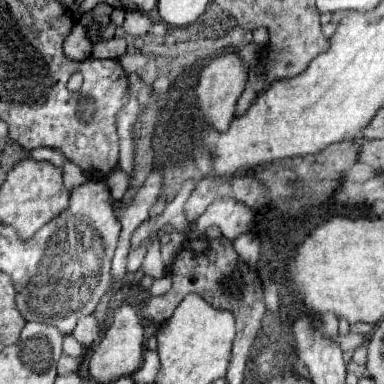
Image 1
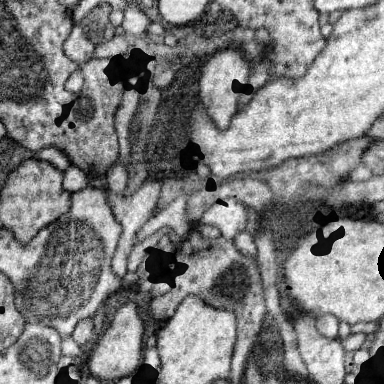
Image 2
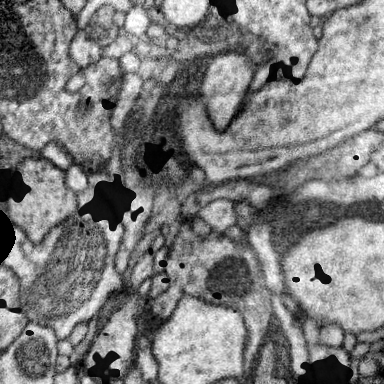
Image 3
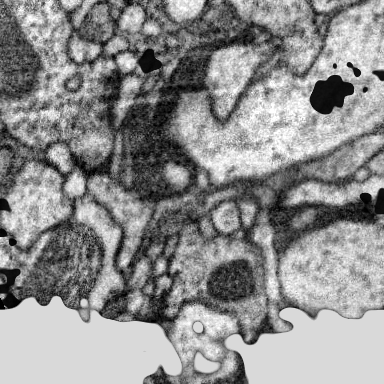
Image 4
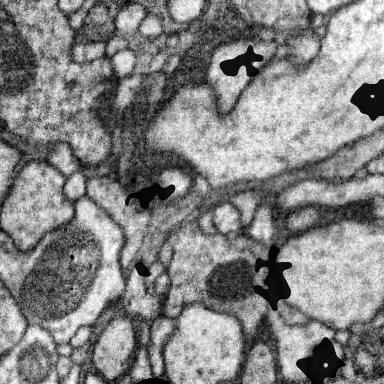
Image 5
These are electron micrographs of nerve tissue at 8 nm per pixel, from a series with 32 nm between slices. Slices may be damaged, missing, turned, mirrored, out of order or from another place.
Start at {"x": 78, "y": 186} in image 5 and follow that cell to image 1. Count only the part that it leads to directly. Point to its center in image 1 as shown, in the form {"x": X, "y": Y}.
{"x": 74, "y": 177}

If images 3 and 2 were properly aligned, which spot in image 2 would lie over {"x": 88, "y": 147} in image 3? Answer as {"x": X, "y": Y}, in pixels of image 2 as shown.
{"x": 90, "y": 149}

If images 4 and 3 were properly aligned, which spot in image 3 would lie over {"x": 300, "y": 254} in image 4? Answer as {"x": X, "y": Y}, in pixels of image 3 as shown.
{"x": 304, "y": 253}

